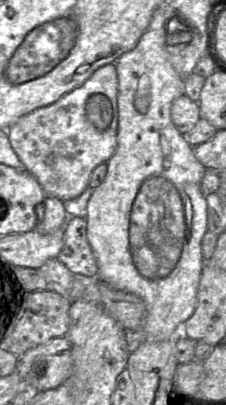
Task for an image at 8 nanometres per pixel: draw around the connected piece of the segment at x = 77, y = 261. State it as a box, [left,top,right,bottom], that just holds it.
[57,217,98,276]

